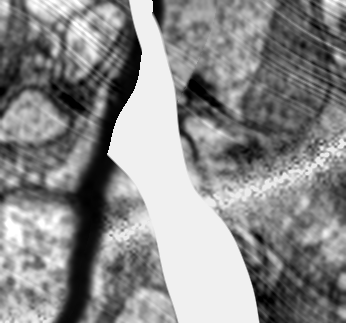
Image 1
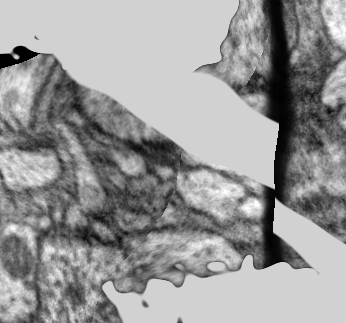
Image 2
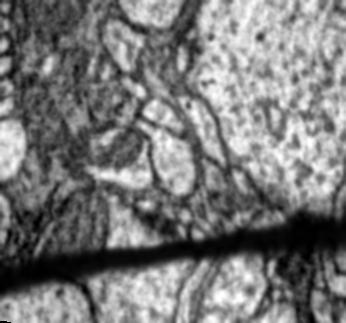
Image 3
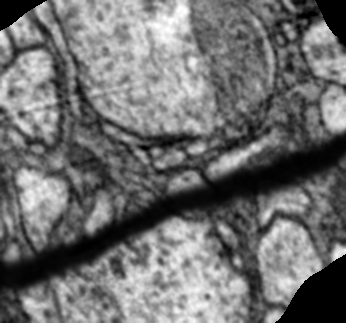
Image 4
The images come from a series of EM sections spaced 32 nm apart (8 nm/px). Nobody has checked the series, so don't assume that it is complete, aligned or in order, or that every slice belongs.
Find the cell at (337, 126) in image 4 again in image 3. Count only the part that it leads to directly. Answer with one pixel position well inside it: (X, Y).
(9, 147)

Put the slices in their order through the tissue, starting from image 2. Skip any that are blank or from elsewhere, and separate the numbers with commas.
2, 1, 3, 4

